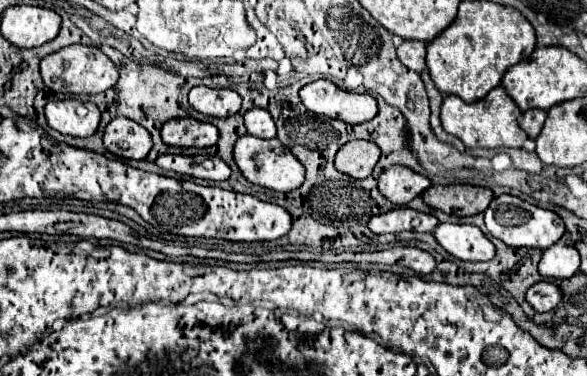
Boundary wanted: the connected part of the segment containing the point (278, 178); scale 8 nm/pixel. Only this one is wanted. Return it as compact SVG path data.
M244 134L236 140L234 146L234 160L240 168L240 172L258 186L270 188L270 190L280 190L280 192L290 192L296 190L298 186L302 186L304 182L304 166L298 162L298 158L278 140L262 140L250 134Z

